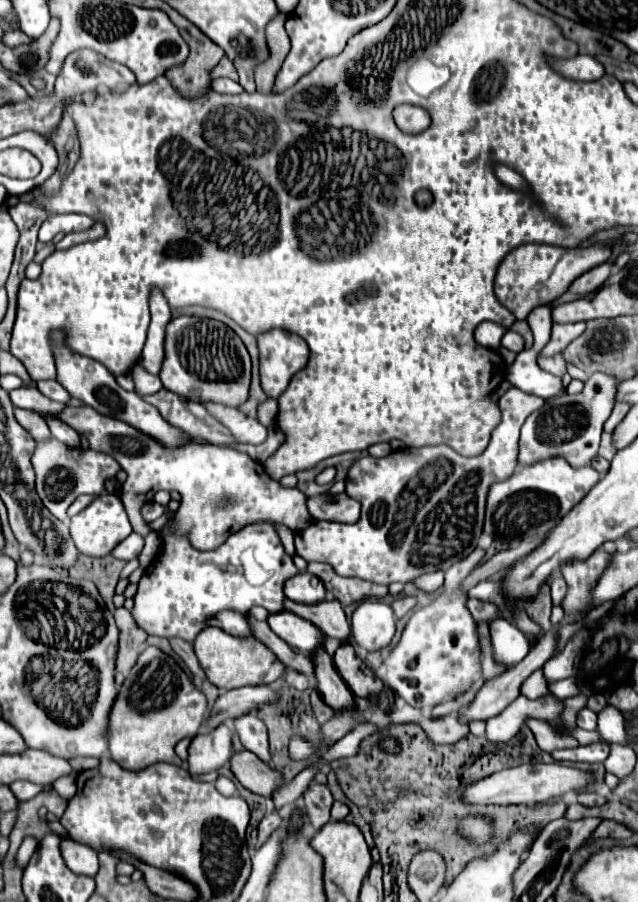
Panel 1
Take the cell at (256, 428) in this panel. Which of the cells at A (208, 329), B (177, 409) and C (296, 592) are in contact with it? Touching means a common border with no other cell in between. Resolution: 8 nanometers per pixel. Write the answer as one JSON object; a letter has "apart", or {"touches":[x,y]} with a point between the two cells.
{"A":{"touches":[221,403]},"B":{"touches":[220,422]},"C":"apart"}

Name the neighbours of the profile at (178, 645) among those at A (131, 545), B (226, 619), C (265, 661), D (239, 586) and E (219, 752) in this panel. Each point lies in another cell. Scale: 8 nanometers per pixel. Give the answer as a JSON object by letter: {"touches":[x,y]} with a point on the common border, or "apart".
{"A":"apart","B":"apart","C":{"touches":[197,661]},"D":{"touches":[181,638]},"E":"apart"}

